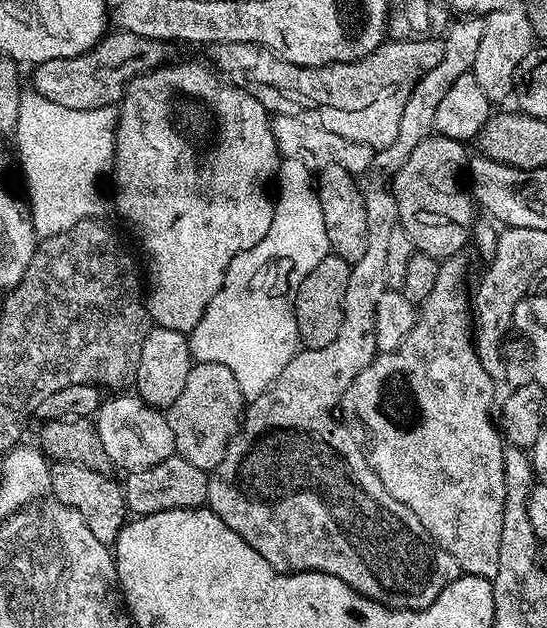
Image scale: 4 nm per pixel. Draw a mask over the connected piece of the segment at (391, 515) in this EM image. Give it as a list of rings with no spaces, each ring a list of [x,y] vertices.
[[[459,17],[448,26],[443,39],[441,61],[437,61],[437,65],[433,65],[433,69],[429,69],[429,73],[425,73],[425,77],[421,77],[421,81],[417,81],[417,85],[413,85],[413,89],[409,93],[409,101],[405,101],[405,110],[401,112],[401,126],[397,128],[397,138],[390,145],[378,148],[369,169],[365,169],[362,173],[361,190],[365,201],[365,221],[369,225],[369,241],[365,248],[365,254],[361,256],[361,261],[351,264],[349,285],[345,289],[341,333],[337,333],[336,339],[330,345],[325,345],[321,349],[298,350],[292,360],[285,365],[279,378],[267,388],[267,391],[246,404],[239,432],[231,439],[231,444],[227,446],[227,452],[223,460],[215,466],[214,471],[210,472],[209,475],[209,493],[207,494],[206,506],[214,515],[221,517],[221,521],[225,521],[225,525],[229,525],[229,529],[233,529],[233,533],[237,533],[237,537],[241,537],[249,545],[253,545],[253,549],[257,549],[257,553],[261,553],[261,557],[265,557],[265,561],[269,561],[269,565],[273,565],[273,569],[288,573],[292,571],[320,571],[326,575],[336,575],[341,581],[345,581],[345,585],[349,585],[357,593],[361,593],[378,603],[383,603],[387,607],[394,607],[397,611],[420,611],[429,605],[433,605],[433,601],[437,601],[441,589],[445,589],[453,580],[459,578],[461,572],[455,558],[445,549],[441,549],[441,545],[437,545],[433,541],[433,537],[429,537],[425,525],[421,525],[421,521],[417,521],[417,517],[413,517],[411,510],[405,505],[401,505],[401,501],[397,501],[397,497],[393,497],[393,493],[389,493],[389,489],[385,489],[385,485],[381,485],[381,477],[377,477],[377,473],[373,473],[369,461],[363,456],[362,447],[351,436],[349,428],[337,418],[336,408],[342,404],[345,389],[349,389],[349,385],[357,377],[357,373],[361,373],[361,369],[365,369],[365,365],[373,362],[377,354],[375,346],[375,310],[377,309],[377,301],[381,298],[381,293],[389,290],[387,278],[385,277],[389,237],[392,235],[393,229],[399,226],[397,201],[395,200],[394,190],[391,188],[393,180],[401,169],[401,165],[405,165],[405,161],[409,161],[409,153],[413,153],[413,149],[417,149],[417,145],[421,145],[421,141],[425,141],[425,137],[429,137],[435,131],[434,117],[437,114],[437,109],[440,108],[442,97],[456,84],[456,80],[460,80],[462,74],[470,72],[473,61],[477,61],[481,36],[484,34],[485,25],[483,19],[479,17]]]

